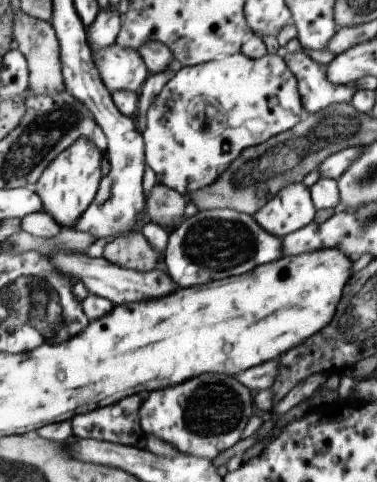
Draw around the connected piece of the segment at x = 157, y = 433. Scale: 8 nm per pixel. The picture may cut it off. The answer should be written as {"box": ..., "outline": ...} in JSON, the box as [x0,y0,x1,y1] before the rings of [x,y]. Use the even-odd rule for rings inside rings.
{"box":[140,374,255,461],"outline":[[[200,374],[178,386],[152,390],[140,410],[140,428],[148,436],[170,444],[179,453],[212,461],[238,442],[255,410],[253,392],[226,374]]]}

